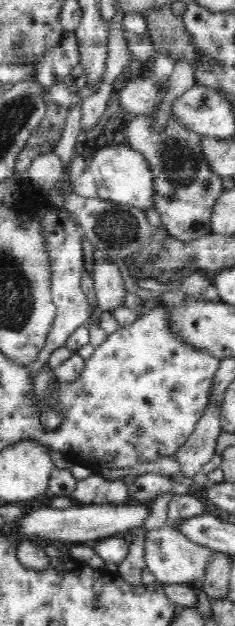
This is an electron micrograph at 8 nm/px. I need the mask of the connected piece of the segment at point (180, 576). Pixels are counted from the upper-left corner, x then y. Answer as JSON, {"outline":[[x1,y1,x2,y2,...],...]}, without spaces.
{"outline":[[175,527,156,528,145,535,144,540,144,561,149,572,155,575,160,584,187,585,197,578,203,579,207,570,208,561,213,554,219,552,215,549,199,545,183,533,179,533]]}

